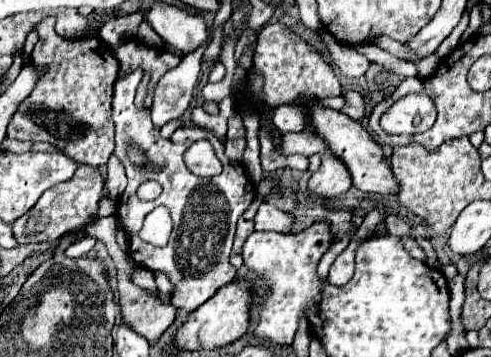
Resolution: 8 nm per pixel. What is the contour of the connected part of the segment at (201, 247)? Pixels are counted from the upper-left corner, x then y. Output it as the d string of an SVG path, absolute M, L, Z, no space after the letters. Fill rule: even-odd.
M135 68L133 72L119 76L114 85L115 152L117 152L119 160L123 162L123 166L127 168L127 180L129 180L121 200L117 200L117 218L119 218L121 226L125 230L129 230L131 258L139 266L165 272L167 278L171 280L171 284L175 286L171 304L179 310L193 312L205 300L209 300L209 292L215 292L217 288L229 284L237 274L237 270L229 262L229 254L231 254L231 246L233 246L233 238L235 238L235 224L237 224L239 216L247 210L247 206L253 202L255 186L247 178L243 164L231 162L225 156L223 142L207 128L185 126L185 128L175 130L171 134L171 138L161 138L159 130L151 122L149 112L135 108L134 98L142 75L141 68ZM117 116L123 118L125 126L117 124ZM197 140L209 140L213 144L217 158L223 164L223 172L219 176L199 178L187 170L187 166L183 162L183 152ZM129 142L135 148L143 150L143 156L147 160L145 166L141 166L141 168L133 166L133 162L127 156ZM147 178L153 178L163 186L161 196L153 202L141 202L135 194L137 186ZM159 204L165 204L171 210L171 218L173 218L173 234L165 248L151 246L139 238L141 220L147 216L147 212L151 212Z

